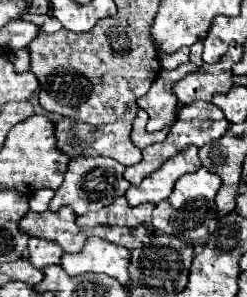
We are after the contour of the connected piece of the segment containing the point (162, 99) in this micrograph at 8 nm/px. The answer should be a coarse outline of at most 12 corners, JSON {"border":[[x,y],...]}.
{"border":[[182,63],[160,71],[138,107],[150,115],[148,133],[174,125],[172,83],[198,69]]}

